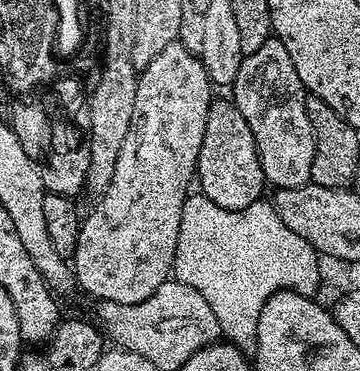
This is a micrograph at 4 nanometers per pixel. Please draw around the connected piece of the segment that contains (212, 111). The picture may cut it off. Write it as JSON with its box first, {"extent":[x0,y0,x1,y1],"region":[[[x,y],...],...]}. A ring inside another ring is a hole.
{"extent":[195,99,267,210],"region":[[[214,99],[209,107],[195,180],[198,185],[201,183],[200,195],[215,202],[215,206],[223,206],[223,210],[243,210],[256,200],[262,199],[264,192],[261,191],[267,188],[267,181],[263,174],[263,166],[259,162],[255,134],[251,134],[247,118],[239,114],[232,99]]]}

